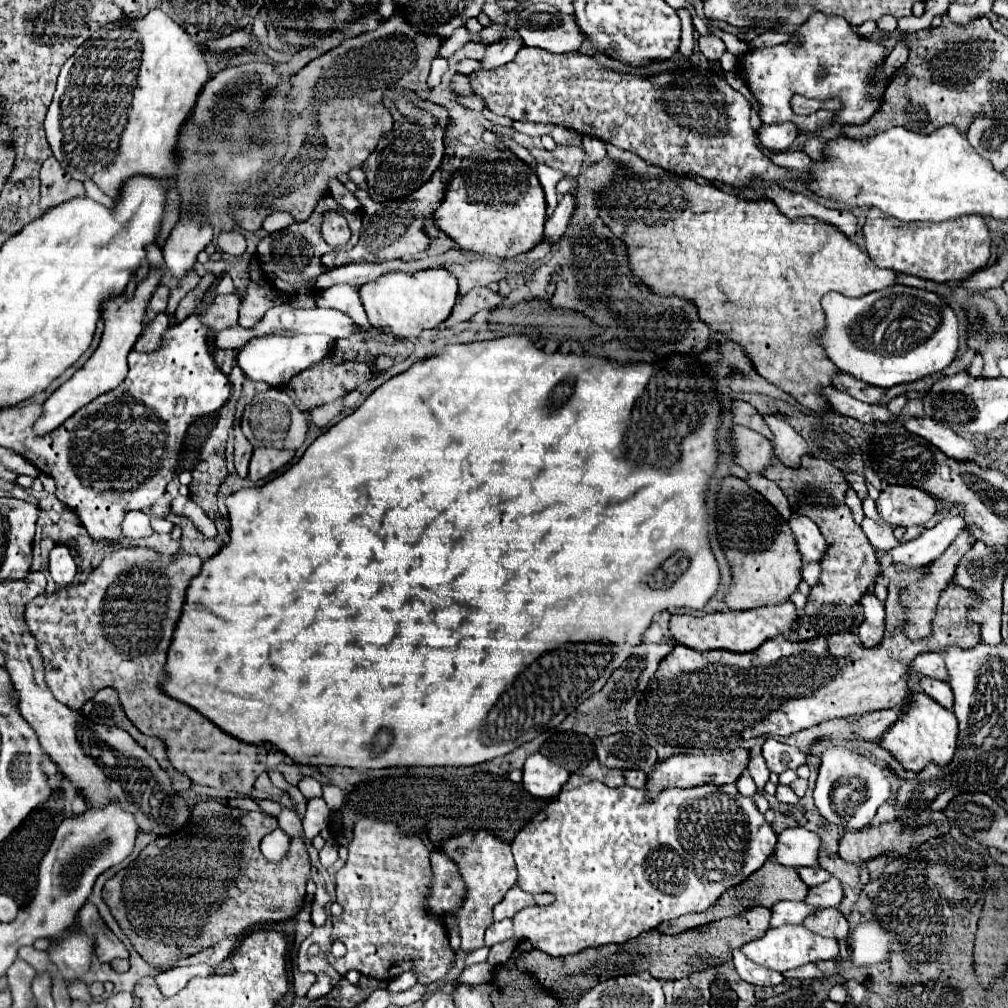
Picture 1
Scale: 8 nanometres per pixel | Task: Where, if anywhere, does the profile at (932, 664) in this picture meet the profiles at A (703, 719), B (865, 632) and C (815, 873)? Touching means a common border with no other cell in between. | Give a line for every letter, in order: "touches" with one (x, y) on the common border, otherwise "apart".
A: touches (919, 655)
B: apart
C: apart

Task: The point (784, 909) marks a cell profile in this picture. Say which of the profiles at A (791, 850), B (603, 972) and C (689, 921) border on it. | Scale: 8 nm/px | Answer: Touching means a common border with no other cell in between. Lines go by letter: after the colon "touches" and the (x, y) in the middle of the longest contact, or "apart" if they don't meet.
A: apart
B: touches (770, 917)
C: touches (786, 900)

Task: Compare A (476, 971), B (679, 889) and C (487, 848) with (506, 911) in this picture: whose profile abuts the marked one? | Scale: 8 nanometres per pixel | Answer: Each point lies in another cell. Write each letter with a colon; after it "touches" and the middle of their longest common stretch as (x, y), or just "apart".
A: apart
B: touches (520, 887)
C: touches (500, 901)

